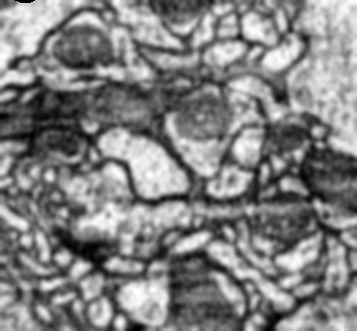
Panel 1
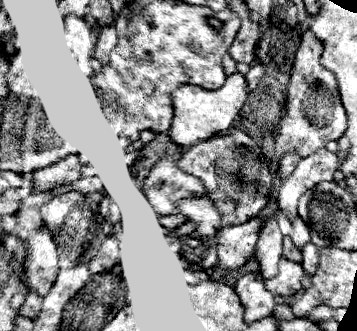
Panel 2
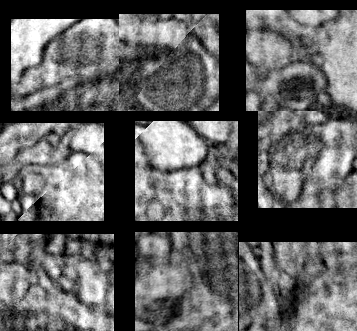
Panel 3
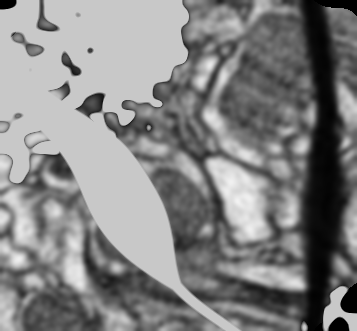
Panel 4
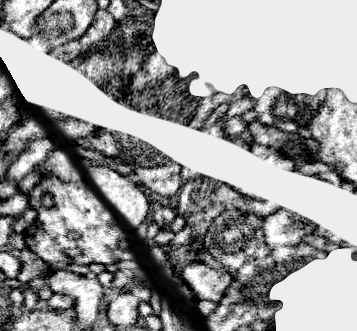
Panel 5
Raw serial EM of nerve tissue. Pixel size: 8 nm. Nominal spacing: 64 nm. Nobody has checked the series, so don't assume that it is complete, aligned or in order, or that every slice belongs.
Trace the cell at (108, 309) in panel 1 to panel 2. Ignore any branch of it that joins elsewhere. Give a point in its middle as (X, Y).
(79, 0)

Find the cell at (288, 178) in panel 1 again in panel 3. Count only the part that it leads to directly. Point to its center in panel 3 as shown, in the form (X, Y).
(313, 116)

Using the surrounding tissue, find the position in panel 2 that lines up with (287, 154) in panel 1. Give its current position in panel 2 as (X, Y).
(174, 240)

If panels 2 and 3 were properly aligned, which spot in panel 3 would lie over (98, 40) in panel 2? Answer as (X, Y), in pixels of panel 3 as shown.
(150, 252)

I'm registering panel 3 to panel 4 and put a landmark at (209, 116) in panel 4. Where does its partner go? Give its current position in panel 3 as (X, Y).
(221, 195)

